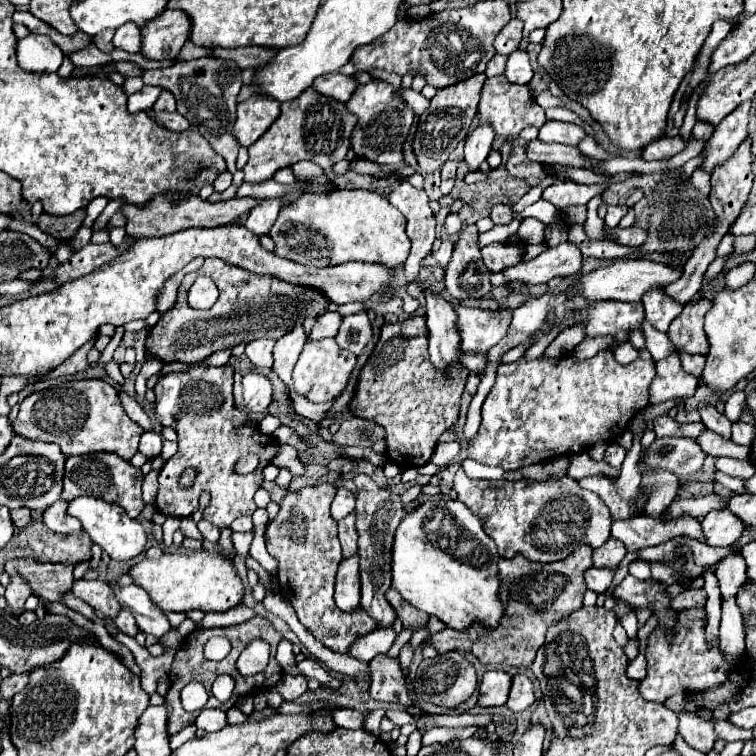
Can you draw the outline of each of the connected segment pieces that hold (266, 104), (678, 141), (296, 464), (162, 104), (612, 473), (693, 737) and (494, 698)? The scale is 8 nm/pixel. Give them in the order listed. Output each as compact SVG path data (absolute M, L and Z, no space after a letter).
M252 100L238 104L236 124L234 124L234 138L240 146L248 148L254 144L278 118L280 104L270 104L270 100Z
M676 136L676 138L658 138L650 146L642 148L640 158L642 160L662 160L662 158L678 154L684 146L686 146L686 142L680 136Z
M280 446L278 454L272 460L272 464L276 464L278 468L288 468L290 474L292 474L292 478L304 476L304 472L306 472L304 464L298 458L298 452L294 448L290 448L290 446Z
M162 90L160 98L158 98L158 100L156 100L156 104L154 104L154 110L166 110L166 112L174 112L174 110L176 110L176 100L174 100L172 92Z
M580 452L580 454L574 454L566 466L566 474L574 480L580 480L580 478L586 478L586 476L608 476L608 478L616 478L620 476L620 470L618 468L612 468L610 464L606 464L604 460L602 462L596 462L588 456L588 452Z
M688 712L678 714L678 718L680 718L680 730L678 732L684 738L684 742L690 748L708 754L714 748L714 742L718 740L714 724L700 720L696 714L688 714Z
M504 670L486 672L480 682L480 698L478 706L502 706L508 700L508 692L512 688L512 676Z

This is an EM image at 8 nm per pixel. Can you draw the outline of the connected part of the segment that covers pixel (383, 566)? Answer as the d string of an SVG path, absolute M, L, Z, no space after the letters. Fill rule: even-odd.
M364 474L354 478L358 486L356 498L356 528L358 528L358 556L360 556L360 576L362 576L362 608L378 620L380 628L392 626L396 612L384 598L386 590L392 586L392 564L390 564L390 550L394 544L394 532L404 518L404 506L398 494L382 490L376 482Z

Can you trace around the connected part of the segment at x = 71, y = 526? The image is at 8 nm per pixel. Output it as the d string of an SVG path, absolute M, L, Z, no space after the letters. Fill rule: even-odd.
M56 500L50 508L46 508L44 510L44 522L46 522L46 526L50 528L50 530L56 530L56 532L60 532L60 534L68 534L68 532L78 532L78 530L82 530L82 524L80 524L80 520L78 518L74 518L74 516L68 516L66 512L62 512L62 502L66 502L66 500Z

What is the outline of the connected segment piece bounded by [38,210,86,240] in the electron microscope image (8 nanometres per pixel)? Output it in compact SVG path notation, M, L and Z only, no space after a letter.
M78 210L78 212L74 212L74 216L66 216L66 218L56 218L56 216L50 216L50 214L42 214L38 228L44 230L46 234L54 236L54 238L68 240L80 228L84 216L86 216L86 210Z

